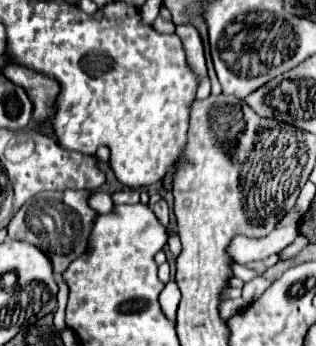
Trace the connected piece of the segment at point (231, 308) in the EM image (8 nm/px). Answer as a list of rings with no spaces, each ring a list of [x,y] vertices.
[[[233,299],[222,301],[219,305],[220,316],[227,320],[245,307],[244,301],[241,299]]]

